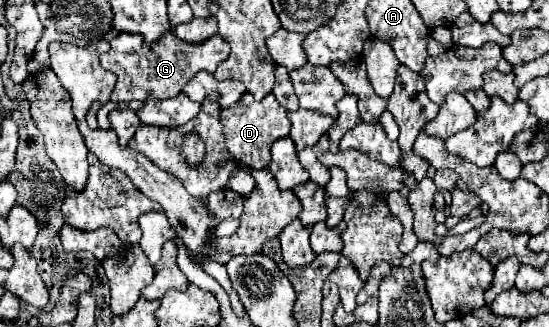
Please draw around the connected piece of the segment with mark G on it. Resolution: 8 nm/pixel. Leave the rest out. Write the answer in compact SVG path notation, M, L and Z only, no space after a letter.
M119 33L111 41L111 49L101 55L101 65L117 75L117 85L111 93L111 101L145 101L145 99L171 99L177 97L199 71L215 73L217 65L225 61L229 55L229 45L219 35L209 37L199 45L185 43L175 37L175 33L167 33L155 45L141 45L139 35Z

